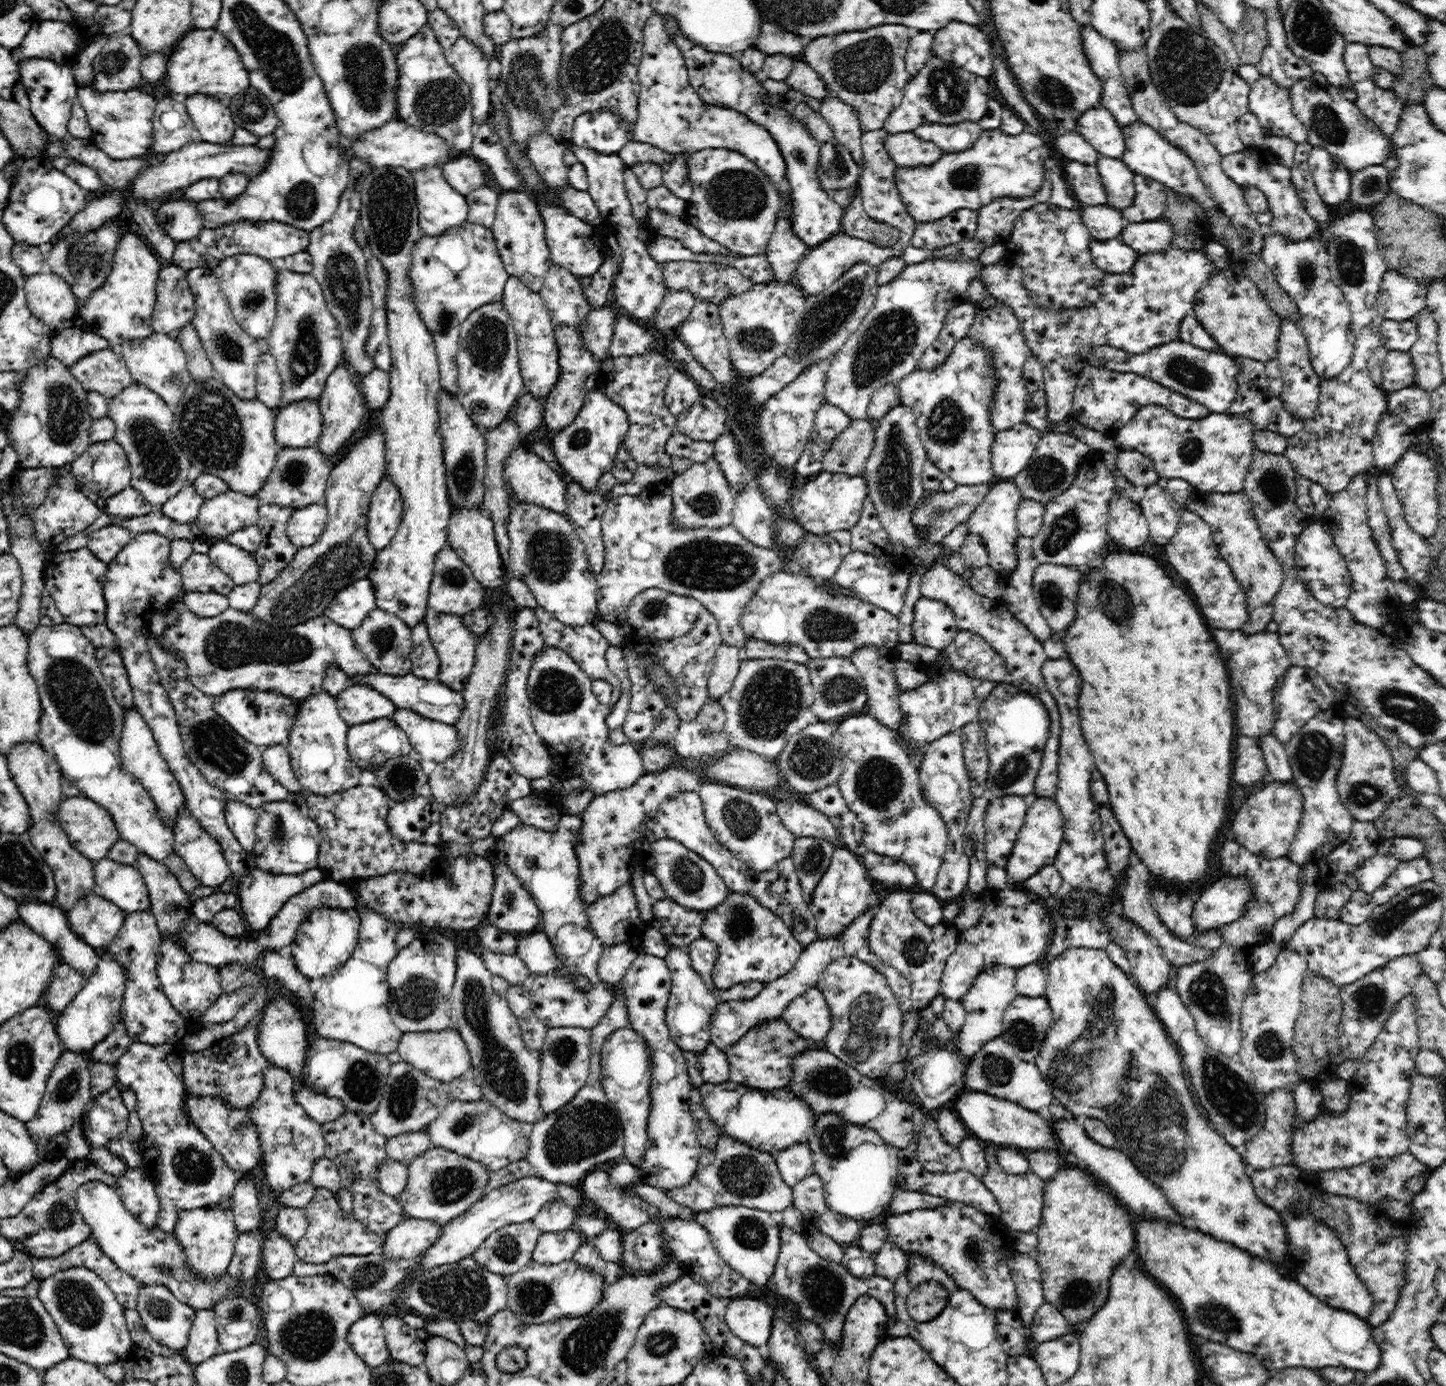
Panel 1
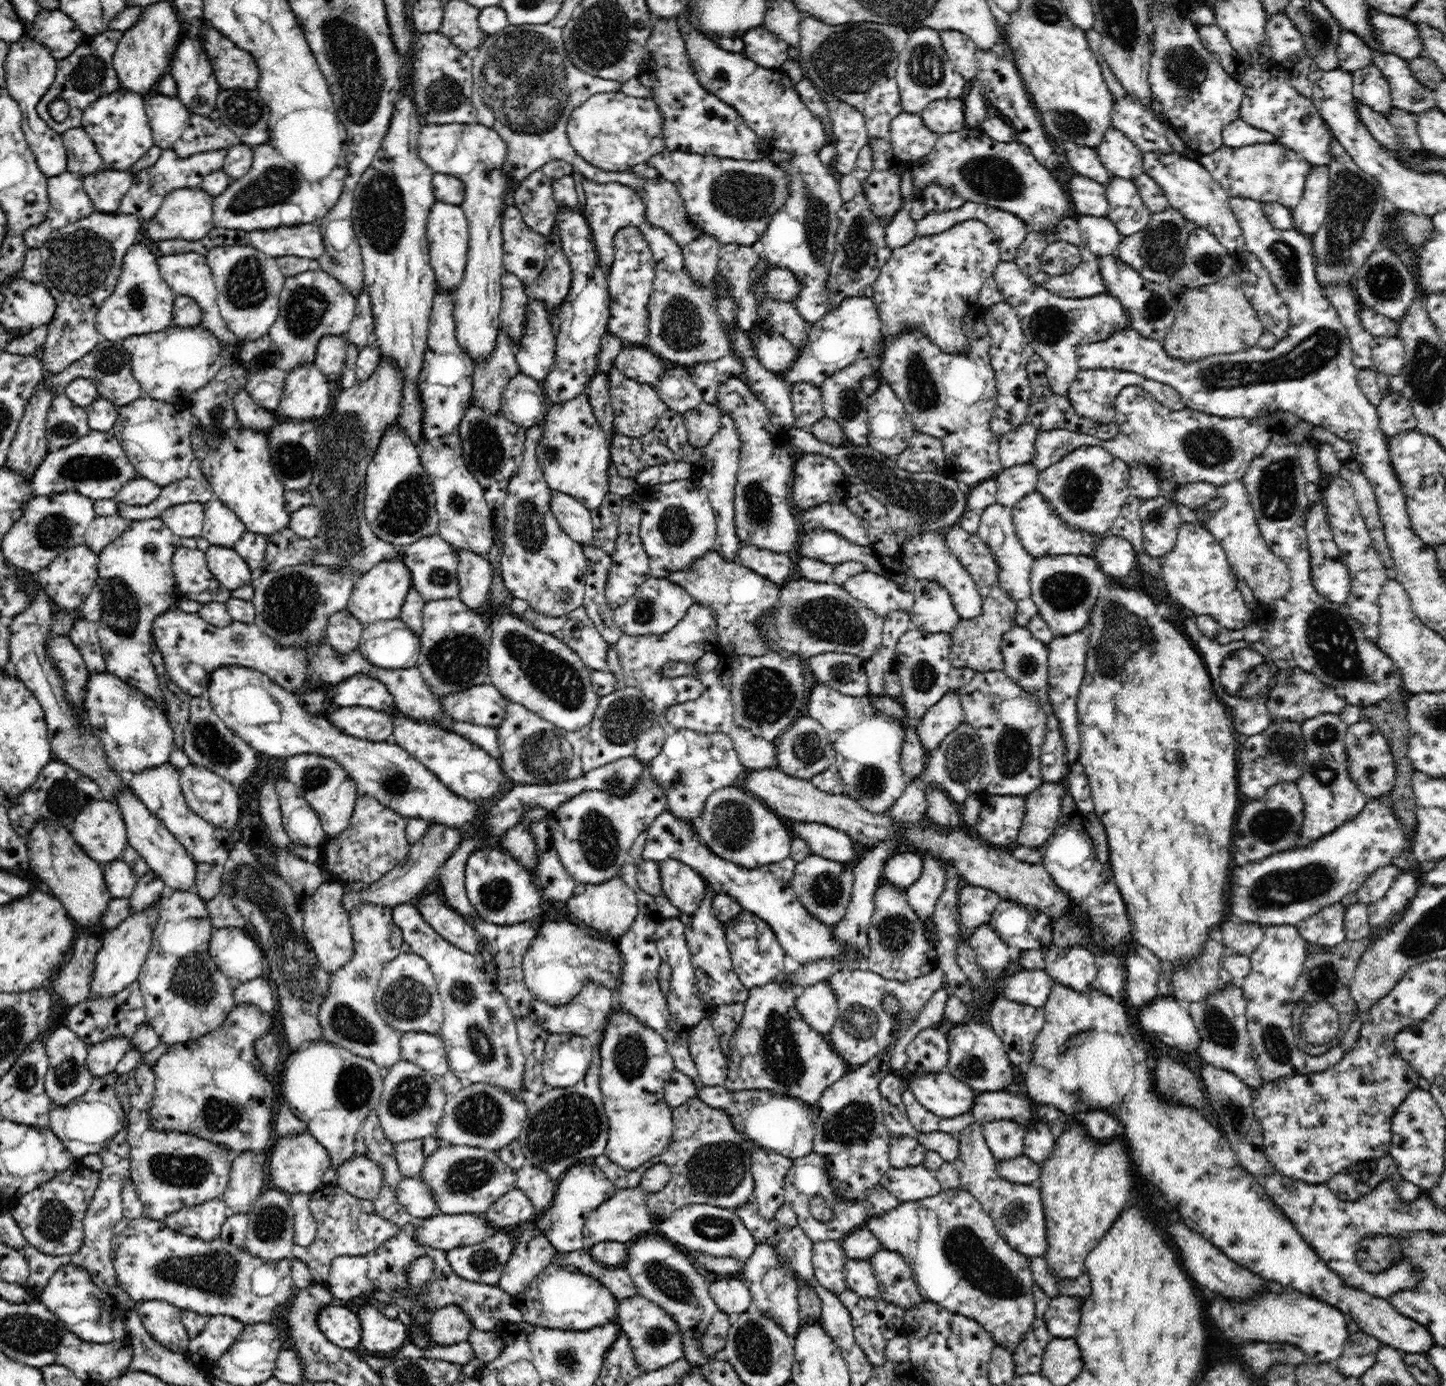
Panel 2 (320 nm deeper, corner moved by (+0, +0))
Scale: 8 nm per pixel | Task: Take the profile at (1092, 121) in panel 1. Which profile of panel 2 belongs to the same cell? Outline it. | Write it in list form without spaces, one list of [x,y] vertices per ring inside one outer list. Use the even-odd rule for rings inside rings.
[[[1112,126],[1106,130],[1095,151],[1113,176],[1134,181],[1140,174],[1145,174],[1142,165],[1144,153],[1124,133]]]

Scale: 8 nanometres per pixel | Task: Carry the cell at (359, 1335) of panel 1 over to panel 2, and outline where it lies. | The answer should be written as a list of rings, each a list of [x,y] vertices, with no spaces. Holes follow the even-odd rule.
[[[344,1303],[320,1310],[317,1321],[320,1322],[320,1331],[324,1332],[324,1337],[340,1348],[353,1350],[361,1344],[362,1327],[358,1315]]]

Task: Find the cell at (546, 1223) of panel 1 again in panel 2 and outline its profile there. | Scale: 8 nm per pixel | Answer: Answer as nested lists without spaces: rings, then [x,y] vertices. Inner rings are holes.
[[[525,1164],[515,1172],[515,1187],[528,1196],[538,1215],[552,1206],[557,1182],[544,1169]]]

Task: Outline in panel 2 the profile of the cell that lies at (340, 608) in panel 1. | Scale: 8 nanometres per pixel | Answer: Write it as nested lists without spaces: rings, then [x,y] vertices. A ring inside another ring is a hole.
[[[345,607],[328,618],[327,636],[324,639],[343,657],[344,654],[357,650],[364,628],[365,626]]]

